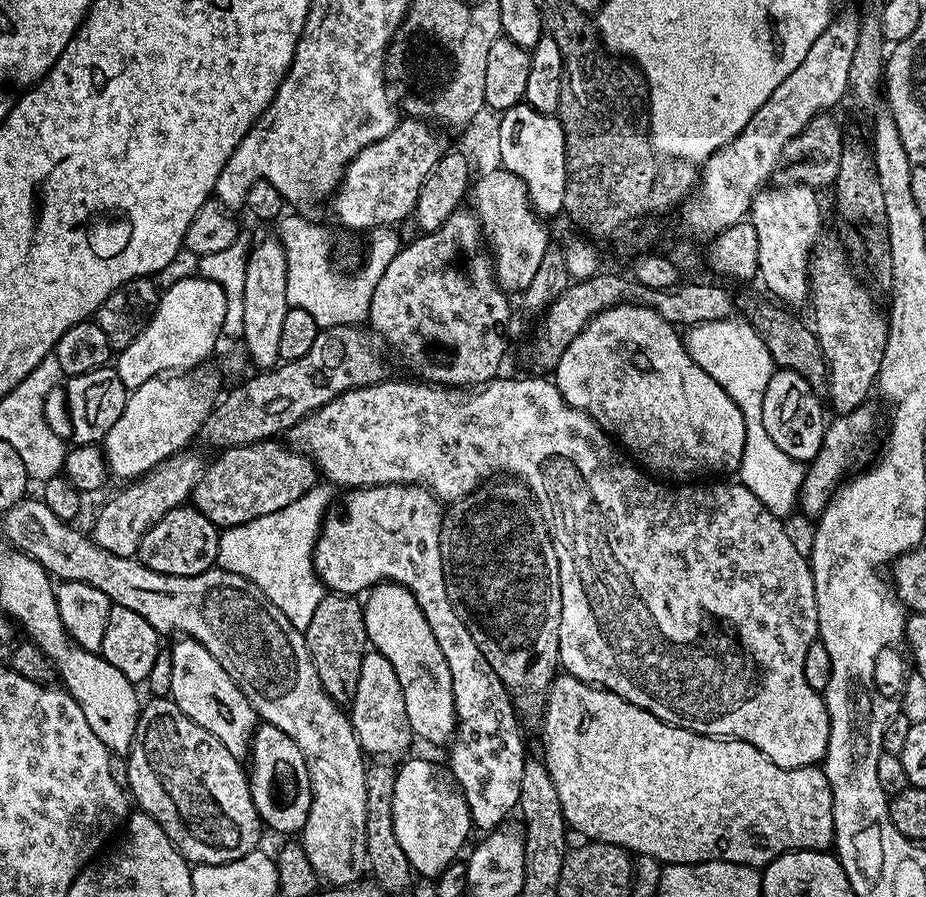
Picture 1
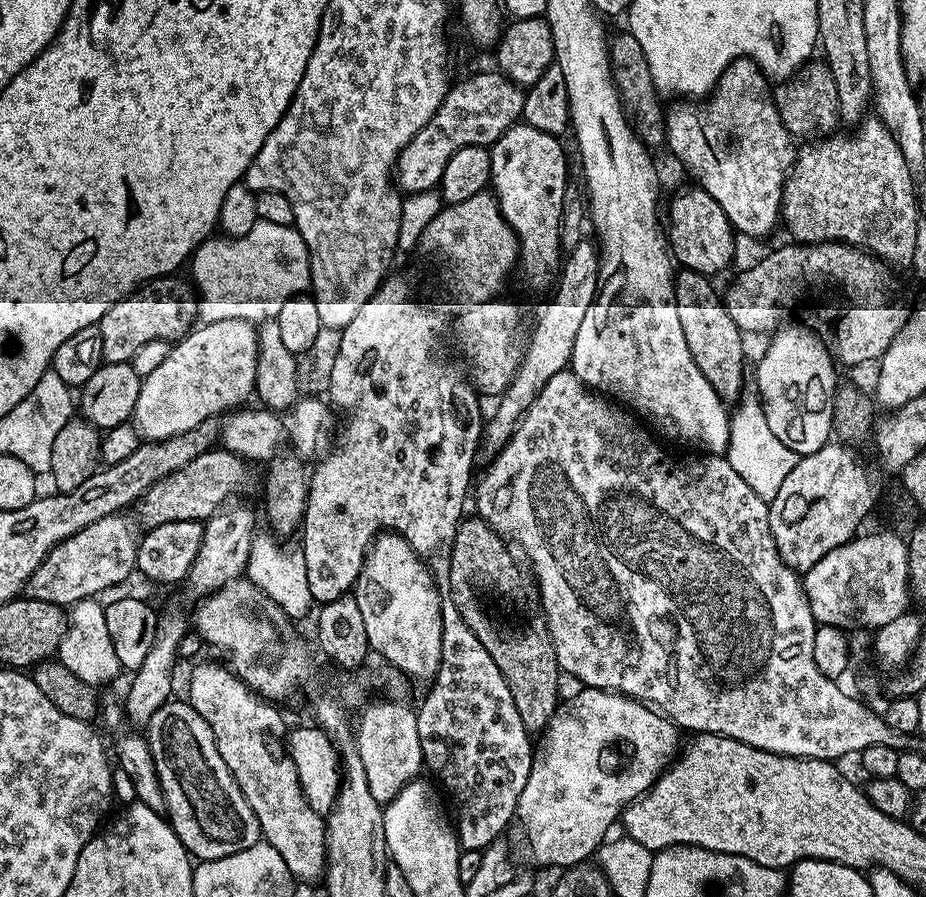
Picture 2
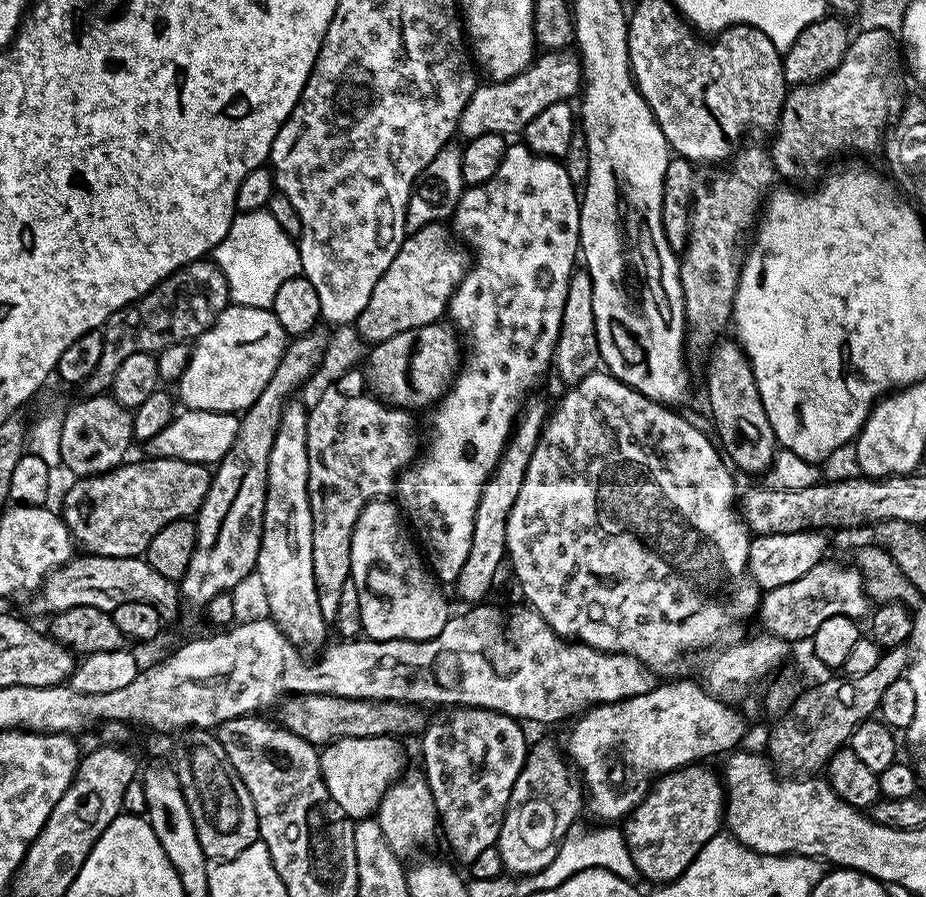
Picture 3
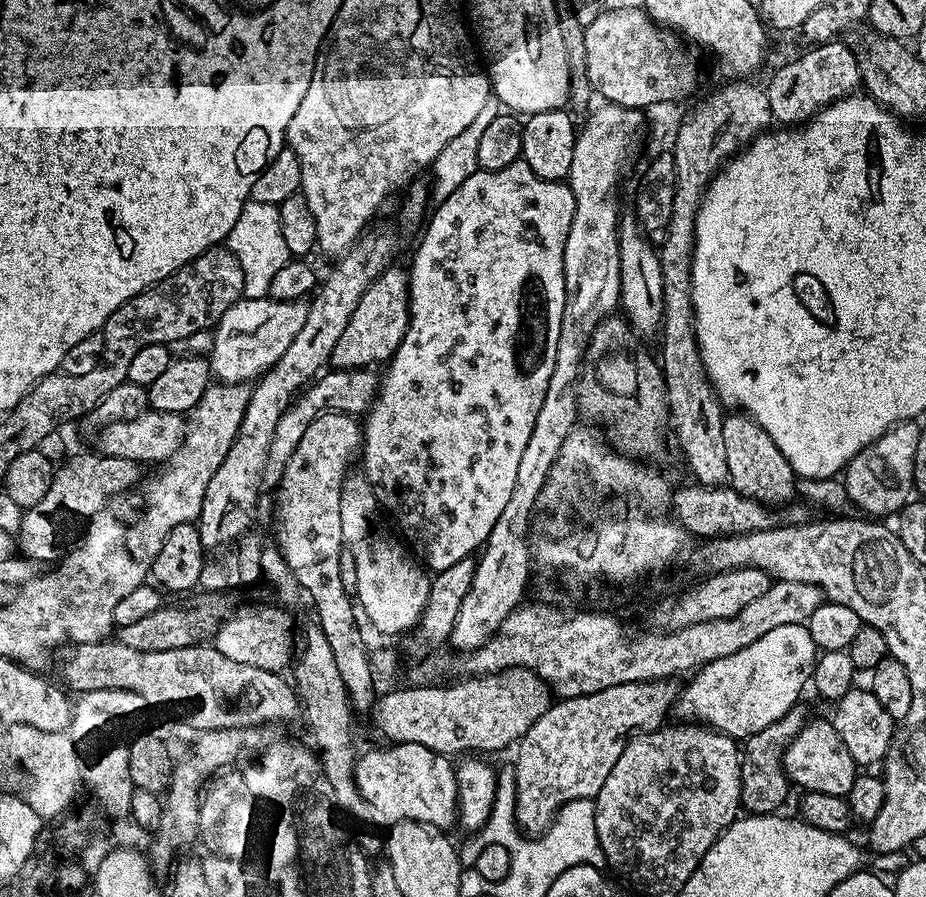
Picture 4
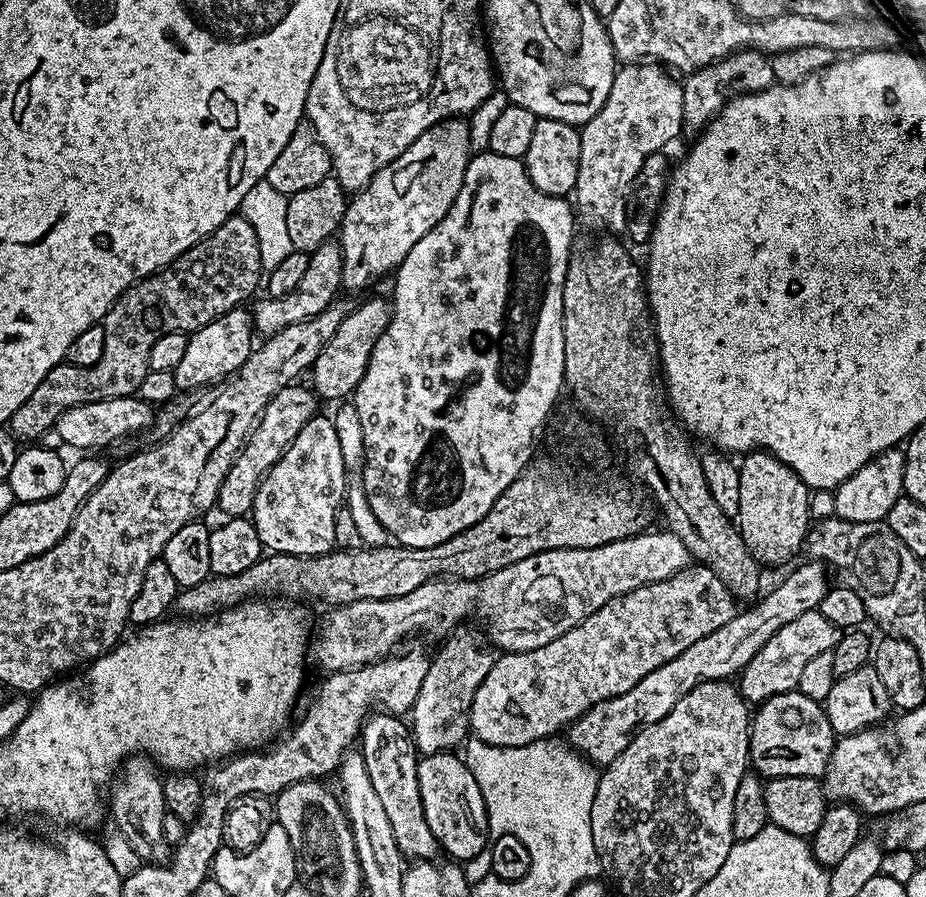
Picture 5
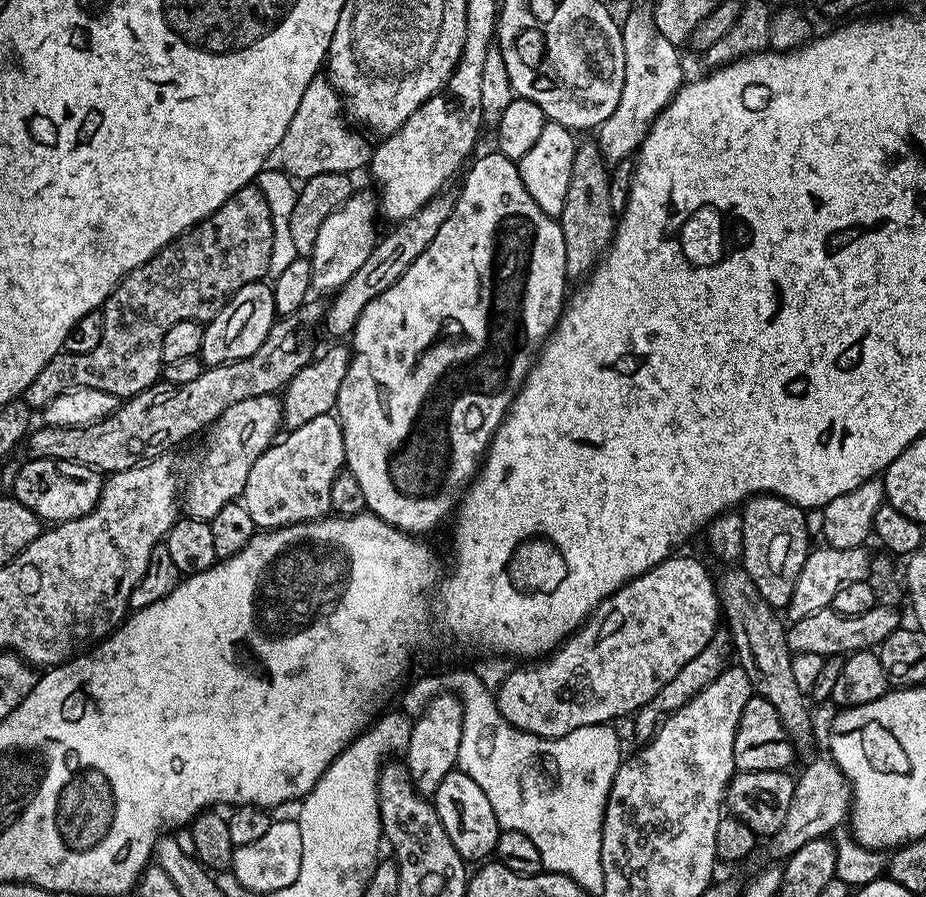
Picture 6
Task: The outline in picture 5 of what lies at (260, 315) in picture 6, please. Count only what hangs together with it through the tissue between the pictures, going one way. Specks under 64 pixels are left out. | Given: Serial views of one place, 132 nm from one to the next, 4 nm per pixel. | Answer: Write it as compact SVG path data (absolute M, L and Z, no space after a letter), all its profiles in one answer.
M241 306L230 310L189 335L184 355L176 369L171 372L177 389L204 388L207 384L216 383L219 385L245 364L249 354L254 350L254 316L246 309L247 307Z

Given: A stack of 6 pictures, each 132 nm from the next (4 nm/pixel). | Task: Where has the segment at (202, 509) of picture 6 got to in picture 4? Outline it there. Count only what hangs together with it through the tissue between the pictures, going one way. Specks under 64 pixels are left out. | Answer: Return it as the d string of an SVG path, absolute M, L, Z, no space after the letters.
M338 368L328 370L312 381L297 395L292 404L278 420L278 430L274 432L271 443L268 465L264 471L264 488L275 489L284 477L284 467L290 462L294 450L298 450L298 442L302 442L302 434L310 430L310 422L327 412L341 412L347 416L363 417L376 401L376 393L380 390L381 377L375 376L372 368Z

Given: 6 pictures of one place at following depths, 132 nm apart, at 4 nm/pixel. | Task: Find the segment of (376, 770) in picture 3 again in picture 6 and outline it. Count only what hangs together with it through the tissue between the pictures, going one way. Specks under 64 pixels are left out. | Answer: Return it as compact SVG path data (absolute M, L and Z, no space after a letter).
M459 770L446 774L446 778L442 778L442 786L438 786L436 791L434 805L450 842L466 862L484 862L495 853L502 829L490 798L486 798L482 786L478 786L474 778Z

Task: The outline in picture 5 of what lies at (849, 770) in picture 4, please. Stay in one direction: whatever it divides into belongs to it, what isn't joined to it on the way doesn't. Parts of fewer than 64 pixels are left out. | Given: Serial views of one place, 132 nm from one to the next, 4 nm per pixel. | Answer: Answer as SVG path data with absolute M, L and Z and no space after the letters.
M799 690L776 694L759 705L751 717L748 729L748 759L751 767L764 778L774 776L815 776L820 778L828 768L837 739L836 732L830 726L827 714L824 713L821 701L806 698L806 694L802 694Z

